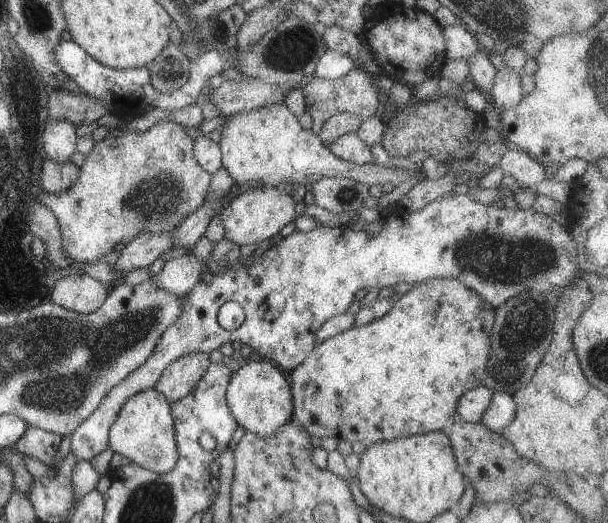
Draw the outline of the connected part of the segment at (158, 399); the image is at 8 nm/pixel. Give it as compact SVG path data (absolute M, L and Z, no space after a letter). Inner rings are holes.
M147 388L133 394L121 406L108 431L108 446L131 462L152 472L164 474L175 465L178 451L170 414L170 403L162 393Z

